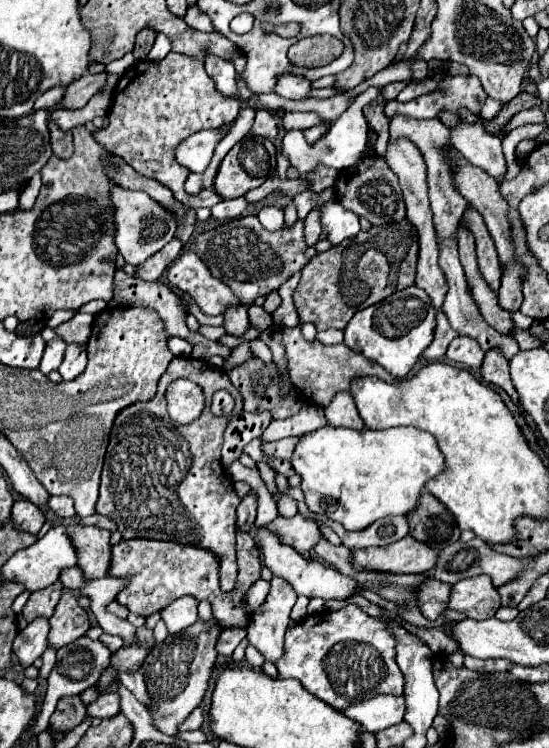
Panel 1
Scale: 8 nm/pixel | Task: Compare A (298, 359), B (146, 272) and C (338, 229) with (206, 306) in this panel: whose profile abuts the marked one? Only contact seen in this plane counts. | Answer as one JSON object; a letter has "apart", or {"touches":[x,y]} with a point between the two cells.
{"A":"apart","B":{"touches":[172,261]},"C":"apart"}

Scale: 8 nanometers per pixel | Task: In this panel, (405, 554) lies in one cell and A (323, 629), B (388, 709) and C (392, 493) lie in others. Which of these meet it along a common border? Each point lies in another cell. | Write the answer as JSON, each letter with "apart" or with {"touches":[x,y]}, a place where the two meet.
{"A":"apart","B":"apart","C":"apart"}

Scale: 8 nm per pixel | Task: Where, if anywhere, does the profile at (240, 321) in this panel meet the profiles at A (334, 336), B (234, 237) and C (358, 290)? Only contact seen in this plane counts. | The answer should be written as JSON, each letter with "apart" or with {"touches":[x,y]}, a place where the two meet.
{"A":"apart","B":{"touches":[243,303]},"C":"apart"}

